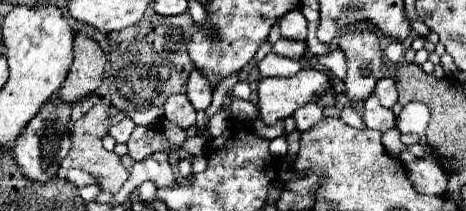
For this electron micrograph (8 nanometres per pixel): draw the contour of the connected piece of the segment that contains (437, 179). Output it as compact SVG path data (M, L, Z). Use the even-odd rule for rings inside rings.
M416 160L414 164L406 164L406 170L422 194L444 194L446 192L446 174L440 164L428 160Z

